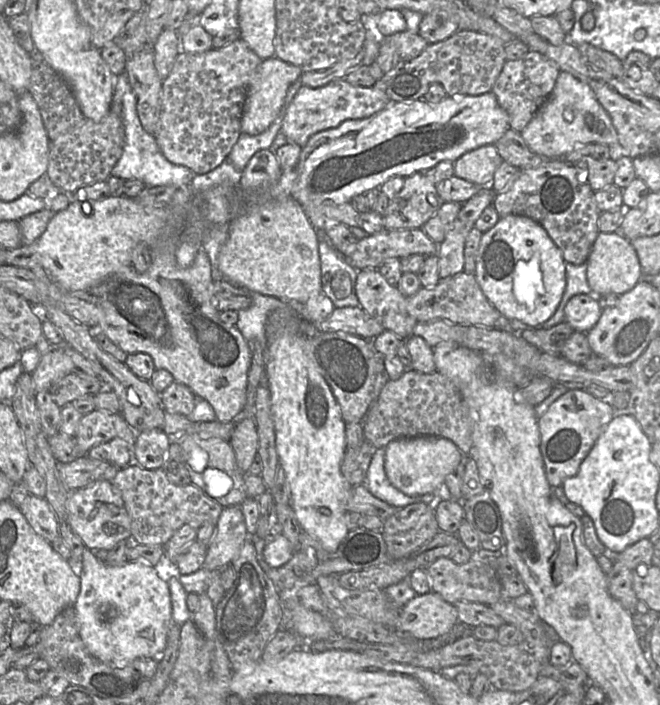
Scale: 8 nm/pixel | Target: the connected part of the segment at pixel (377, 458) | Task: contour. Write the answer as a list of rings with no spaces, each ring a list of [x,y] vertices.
[[[379,448],[375,451],[369,465],[364,485],[378,499],[400,509],[407,505],[424,502],[428,503],[435,511],[440,499],[440,492],[423,494],[420,496],[409,496],[395,488],[387,478],[384,469],[385,449]]]

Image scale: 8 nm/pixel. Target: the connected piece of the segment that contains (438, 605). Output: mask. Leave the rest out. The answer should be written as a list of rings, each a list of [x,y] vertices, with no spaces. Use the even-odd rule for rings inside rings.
[[[430,591],[422,595],[417,594],[400,609],[397,630],[409,633],[417,640],[433,640],[447,635],[458,622],[455,605],[444,600],[440,594]]]

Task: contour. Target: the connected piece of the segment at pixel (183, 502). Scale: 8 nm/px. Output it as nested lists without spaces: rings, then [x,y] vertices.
[[[136,463],[129,464],[120,468],[111,482],[119,491],[130,517],[131,539],[122,540],[109,550],[104,563],[110,566],[120,566],[127,562],[130,541],[164,546],[184,524],[189,524],[196,529],[205,523],[216,526],[224,508],[193,483],[184,486],[171,483],[162,468],[147,469]]]

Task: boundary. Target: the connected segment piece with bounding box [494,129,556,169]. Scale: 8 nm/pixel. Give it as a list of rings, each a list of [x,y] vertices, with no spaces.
[[[508,129],[505,132],[505,134],[494,145],[502,160],[506,161],[507,163],[509,163],[514,167],[517,167],[518,169],[537,168],[542,164],[546,164],[551,159],[556,159],[556,158],[548,158],[546,156],[542,156],[532,152],[526,145],[520,133],[516,132],[513,129]]]

